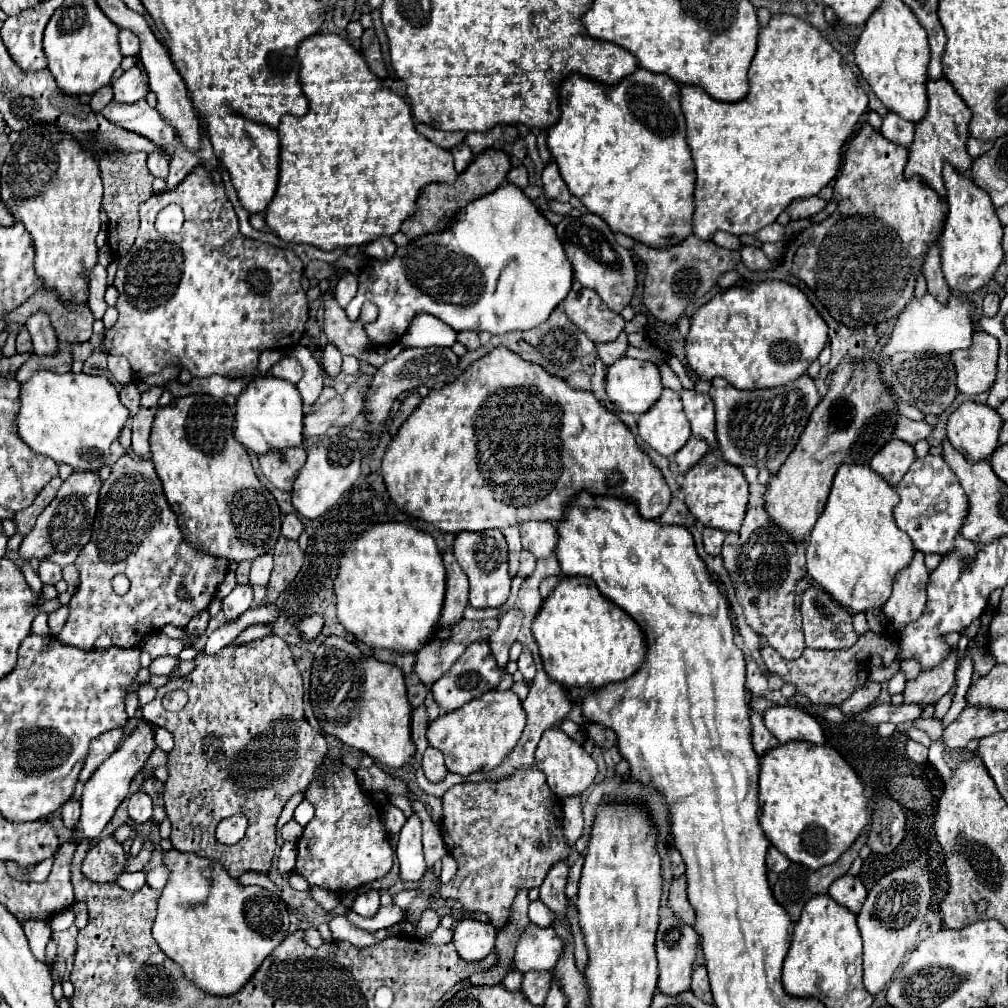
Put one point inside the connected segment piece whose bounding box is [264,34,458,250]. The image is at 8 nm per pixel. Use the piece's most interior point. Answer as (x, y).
(351, 168)

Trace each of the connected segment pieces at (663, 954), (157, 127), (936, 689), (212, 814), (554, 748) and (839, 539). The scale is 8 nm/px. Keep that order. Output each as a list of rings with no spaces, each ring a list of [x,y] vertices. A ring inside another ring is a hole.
[[[660,920],[656,934],[656,956],[658,956],[658,992],[666,996],[678,996],[690,990],[690,972],[696,956],[698,936],[692,926],[680,924],[680,920]]]
[[[146,98],[136,104],[116,104],[112,100],[102,112],[112,124],[142,134],[162,148],[170,148],[176,142],[176,130],[172,130],[172,126],[162,120],[156,108],[146,104]]]
[[[952,648],[952,656],[940,668],[934,668],[932,672],[920,672],[918,678],[910,680],[904,690],[904,704],[918,704],[920,708],[926,708],[934,702],[938,702],[952,686],[954,682],[954,670],[956,670],[956,648]]]
[[[272,634],[248,644],[230,642],[220,648],[218,654],[198,652],[194,664],[196,666],[190,674],[158,688],[156,698],[146,704],[146,718],[174,736],[174,748],[168,754],[166,764],[170,776],[164,784],[164,808],[172,822],[170,840],[180,852],[192,852],[200,858],[222,864],[232,878],[238,878],[246,870],[266,872],[276,848],[274,824],[286,802],[294,794],[304,792],[314,780],[316,770],[326,760],[328,740],[304,718],[302,676],[294,664],[290,646],[282,638]],[[174,688],[188,694],[188,704],[180,712],[168,712],[162,706],[164,694]],[[232,814],[244,814],[248,818],[248,830],[238,844],[226,846],[216,840],[214,832],[216,826]]]
[[[548,728],[542,734],[542,740],[536,748],[536,768],[546,774],[550,790],[562,800],[582,794],[588,786],[592,786],[596,778],[596,762],[592,756],[582,748],[582,744],[570,740],[560,728]]]
[[[842,464],[836,470],[830,496],[824,512],[820,514],[816,526],[812,528],[810,540],[806,542],[806,558],[808,558],[808,574],[842,606],[856,612],[874,610],[886,604],[892,592],[894,574],[912,560],[914,546],[912,540],[896,526],[892,510],[898,504],[898,494],[892,486],[872,468],[860,464]]]

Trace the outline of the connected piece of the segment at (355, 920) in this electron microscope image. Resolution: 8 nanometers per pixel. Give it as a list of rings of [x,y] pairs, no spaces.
[[[382,906],[380,912],[374,918],[362,918],[356,912],[348,912],[346,918],[350,920],[352,926],[360,928],[360,930],[368,930],[368,932],[376,932],[382,928],[390,928],[394,924],[400,922],[400,918],[406,916],[406,910],[400,906]]]

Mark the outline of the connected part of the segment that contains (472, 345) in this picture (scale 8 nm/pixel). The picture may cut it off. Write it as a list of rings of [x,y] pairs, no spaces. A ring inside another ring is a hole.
[[[460,332],[458,342],[462,342],[468,350],[478,350],[480,348],[480,340],[478,340],[476,332]]]

